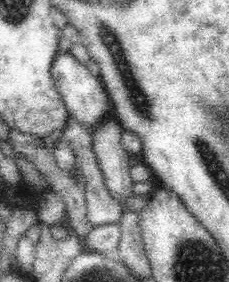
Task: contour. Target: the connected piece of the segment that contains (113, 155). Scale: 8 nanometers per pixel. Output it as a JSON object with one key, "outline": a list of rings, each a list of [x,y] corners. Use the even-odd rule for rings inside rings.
{"outline":[[[108,118],[92,139],[110,195],[121,200],[129,197],[129,189],[134,184],[129,175],[129,155],[121,147],[122,131],[117,122]]]}

